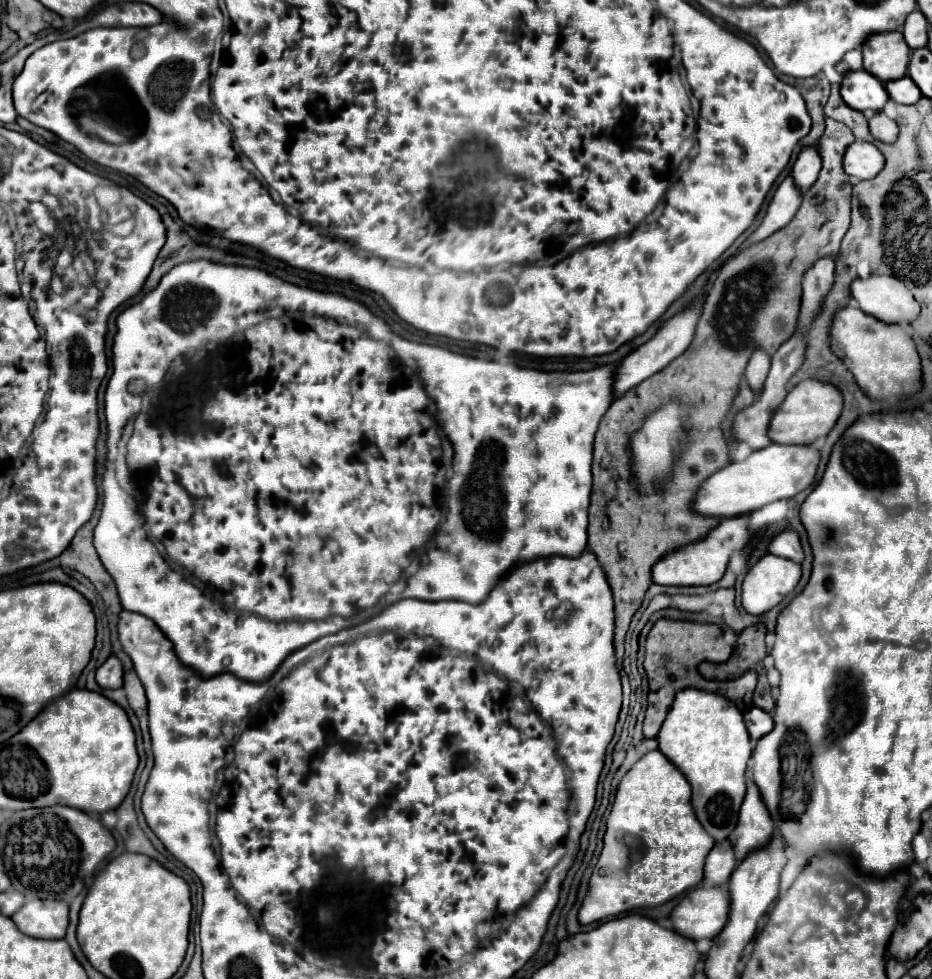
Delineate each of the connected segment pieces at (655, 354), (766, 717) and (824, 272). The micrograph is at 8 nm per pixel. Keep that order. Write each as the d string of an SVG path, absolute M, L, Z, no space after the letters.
M700 300L694 302L694 306L690 310L684 310L680 314L676 314L674 318L670 318L660 330L658 334L646 342L644 346L640 346L638 350L634 350L632 354L628 354L620 366L614 370L614 400L618 400L620 396L624 396L624 392L628 392L628 388L634 388L636 384L640 384L640 380L656 374L660 368L666 368L676 356L680 356L692 342L694 338L694 328L696 328L696 322L700 318Z
M752 708L750 712L746 712L744 722L752 736L752 742L760 740L764 734L768 734L772 730L772 716L760 708Z
M824 256L816 260L816 264L812 264L808 272L804 272L804 280L802 280L804 308L800 312L800 322L804 326L808 326L812 316L820 312L820 302L832 288L832 282L834 282L834 256Z

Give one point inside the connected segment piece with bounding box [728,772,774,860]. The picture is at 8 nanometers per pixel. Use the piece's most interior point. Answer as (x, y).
(754, 828)

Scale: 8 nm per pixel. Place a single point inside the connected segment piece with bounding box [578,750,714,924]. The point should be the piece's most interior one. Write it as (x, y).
(654, 849)

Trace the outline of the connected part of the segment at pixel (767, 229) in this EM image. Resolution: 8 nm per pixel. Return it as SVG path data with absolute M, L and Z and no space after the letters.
M786 176L780 186L776 188L772 200L770 200L770 206L768 206L768 212L766 212L766 218L762 220L760 228L740 246L746 248L758 240L764 240L768 238L770 234L774 234L776 230L784 228L796 214L796 210L800 208L802 204L802 198L804 198L804 192L800 192L800 188L796 188L792 176Z

